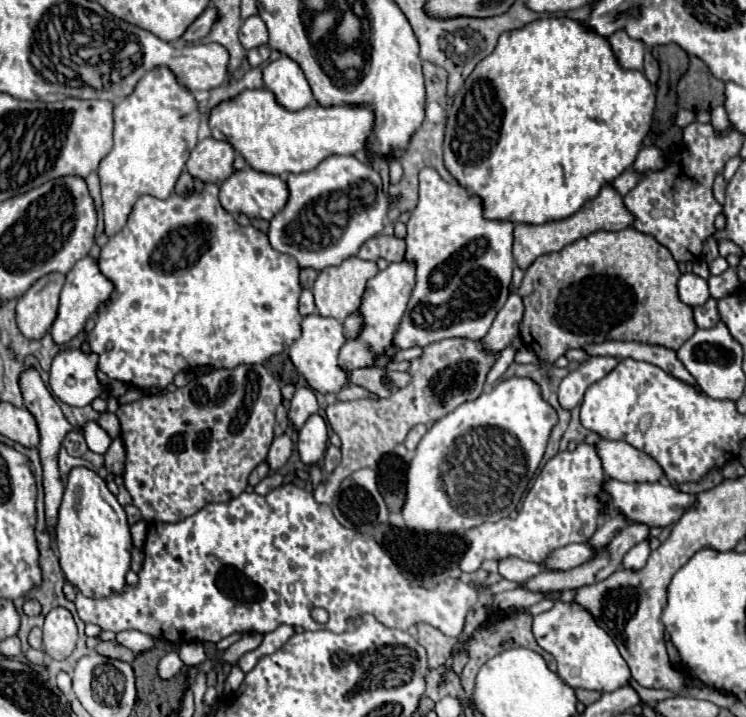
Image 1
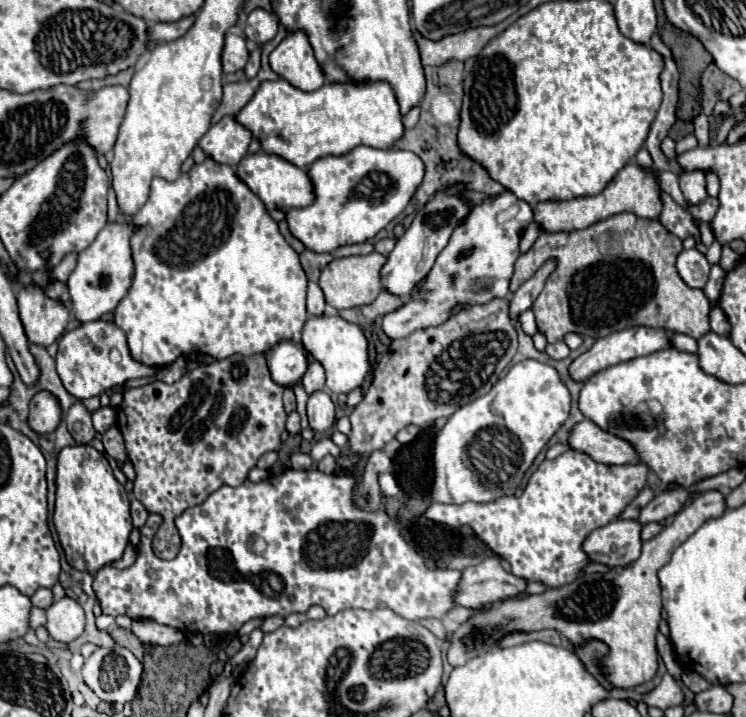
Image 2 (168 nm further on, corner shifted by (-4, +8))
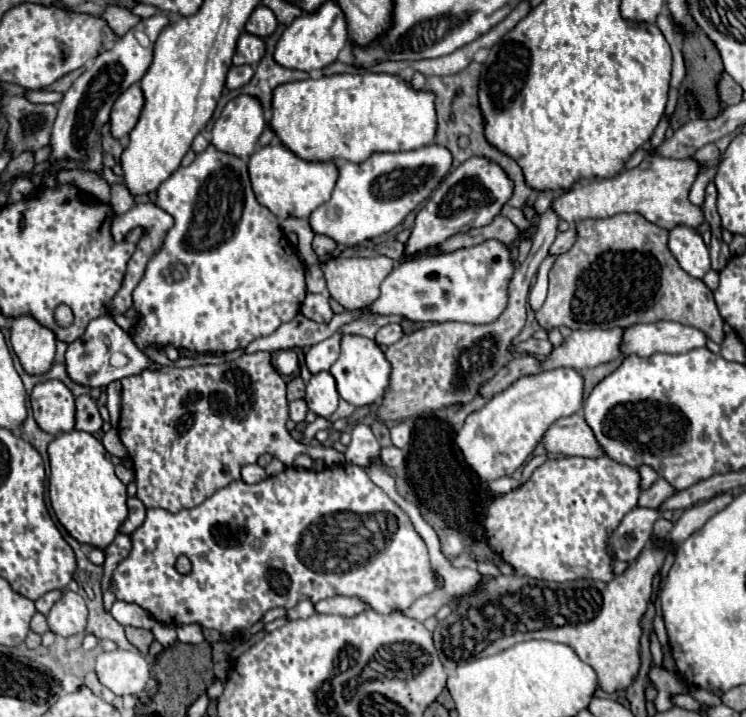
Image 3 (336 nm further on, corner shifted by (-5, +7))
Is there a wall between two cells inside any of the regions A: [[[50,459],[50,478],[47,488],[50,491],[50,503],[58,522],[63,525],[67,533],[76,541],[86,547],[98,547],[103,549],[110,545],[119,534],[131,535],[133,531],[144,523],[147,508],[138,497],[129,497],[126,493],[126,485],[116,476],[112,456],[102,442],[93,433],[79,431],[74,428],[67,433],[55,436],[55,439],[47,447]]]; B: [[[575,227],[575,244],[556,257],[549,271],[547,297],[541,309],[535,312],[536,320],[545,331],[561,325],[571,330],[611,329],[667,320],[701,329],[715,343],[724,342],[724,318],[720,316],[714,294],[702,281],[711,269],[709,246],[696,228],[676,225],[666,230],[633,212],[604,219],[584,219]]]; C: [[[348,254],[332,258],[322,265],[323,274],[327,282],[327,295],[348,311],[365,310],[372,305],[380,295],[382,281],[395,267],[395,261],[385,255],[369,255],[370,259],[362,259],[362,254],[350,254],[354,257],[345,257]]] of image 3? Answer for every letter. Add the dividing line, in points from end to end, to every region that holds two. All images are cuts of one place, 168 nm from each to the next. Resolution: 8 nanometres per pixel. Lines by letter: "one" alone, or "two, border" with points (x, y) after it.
A: two, border (129, 497), (126, 500), (127, 514), (117, 529), (119, 533)
B: two, border (669, 230), (667, 236), (669, 251), (687, 272), (701, 279)
C: one

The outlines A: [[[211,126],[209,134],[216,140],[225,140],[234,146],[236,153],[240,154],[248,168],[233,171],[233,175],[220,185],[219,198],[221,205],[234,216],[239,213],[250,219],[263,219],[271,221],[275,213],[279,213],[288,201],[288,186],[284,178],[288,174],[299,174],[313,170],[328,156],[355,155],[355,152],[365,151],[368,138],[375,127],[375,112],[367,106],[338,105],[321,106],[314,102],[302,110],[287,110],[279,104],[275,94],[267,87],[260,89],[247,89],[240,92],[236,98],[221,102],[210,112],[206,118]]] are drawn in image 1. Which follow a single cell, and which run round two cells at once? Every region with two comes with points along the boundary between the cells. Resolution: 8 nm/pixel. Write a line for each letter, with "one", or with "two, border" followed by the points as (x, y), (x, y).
A: two, border (249, 167), (266, 172), (283, 177)

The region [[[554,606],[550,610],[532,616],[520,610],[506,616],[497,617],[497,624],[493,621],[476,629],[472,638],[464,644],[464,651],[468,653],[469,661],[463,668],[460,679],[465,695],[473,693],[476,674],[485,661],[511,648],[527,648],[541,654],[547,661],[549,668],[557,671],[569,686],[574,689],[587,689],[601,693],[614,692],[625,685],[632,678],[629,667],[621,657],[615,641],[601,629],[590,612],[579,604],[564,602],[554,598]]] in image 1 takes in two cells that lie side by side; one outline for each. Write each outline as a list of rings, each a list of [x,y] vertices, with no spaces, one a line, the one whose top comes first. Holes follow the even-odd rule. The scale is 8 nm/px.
[[[557,597],[554,598],[554,606],[550,610],[534,616],[532,622],[532,632],[535,635],[539,647],[544,648],[554,656],[560,678],[563,678],[569,686],[574,689],[587,689],[599,691],[601,693],[614,692],[625,685],[632,678],[629,667],[624,658],[621,657],[615,641],[609,637],[605,630],[601,629],[590,612],[579,606],[579,604],[564,602]]]
[[[520,610],[514,612],[511,611],[511,613],[506,616],[495,618],[497,620],[497,624],[491,624],[493,621],[489,621],[486,622],[485,625],[476,629],[475,634],[473,634],[472,638],[464,644],[463,649],[468,653],[469,661],[465,664],[465,667],[460,674],[460,679],[467,697],[470,697],[473,693],[475,677],[479,668],[485,664],[485,661],[493,658],[493,656],[497,656],[497,654],[501,654],[504,650],[517,647],[533,650],[534,652],[537,652],[537,654],[541,654],[541,656],[543,656],[543,659],[547,661],[551,670],[556,671],[557,664],[554,656],[544,648],[539,647],[539,643],[532,632],[533,618],[534,617],[527,612],[522,612]]]

